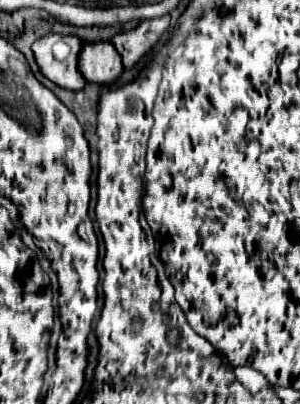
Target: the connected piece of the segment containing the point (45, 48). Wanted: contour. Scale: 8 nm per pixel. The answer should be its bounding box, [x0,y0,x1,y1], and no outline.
[32,34,86,88]

